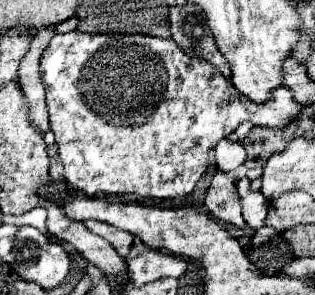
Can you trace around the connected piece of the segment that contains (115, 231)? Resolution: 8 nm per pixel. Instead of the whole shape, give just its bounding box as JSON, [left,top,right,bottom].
[83,220,133,258]

